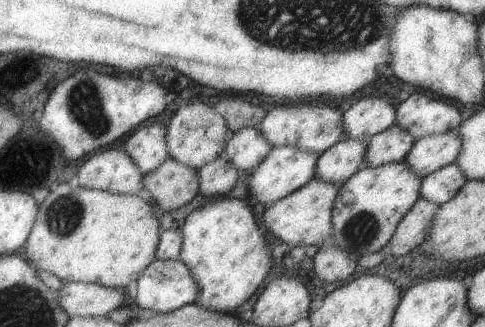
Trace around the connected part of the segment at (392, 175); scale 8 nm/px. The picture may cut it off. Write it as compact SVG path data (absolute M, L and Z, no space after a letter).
M407 163L364 166L342 185L332 208L332 233L323 245L335 245L359 256L373 254L391 240L399 221L419 200L423 179Z

